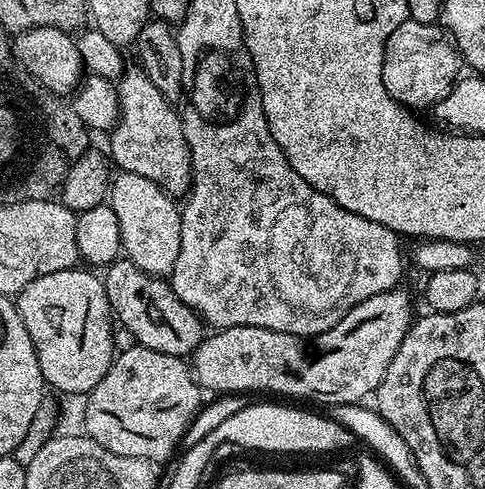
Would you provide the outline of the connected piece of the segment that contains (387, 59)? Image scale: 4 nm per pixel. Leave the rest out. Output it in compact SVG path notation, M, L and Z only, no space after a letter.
M414 20L397 24L388 35L381 59L380 80L393 100L410 110L431 108L440 101L457 82L461 67L460 53L452 37L441 25Z

